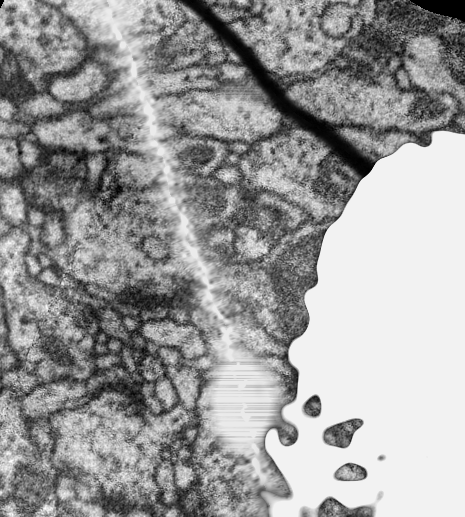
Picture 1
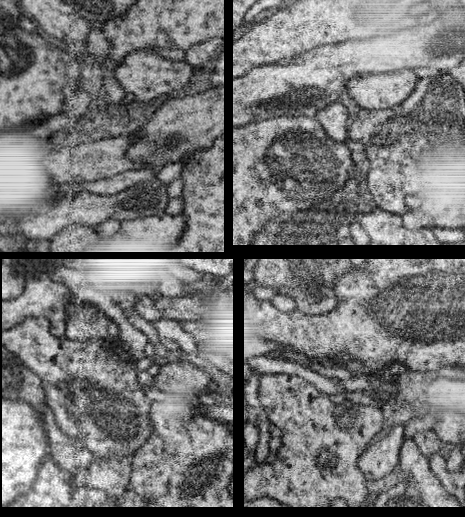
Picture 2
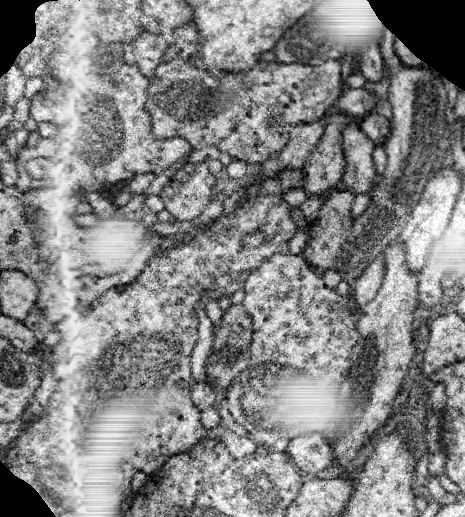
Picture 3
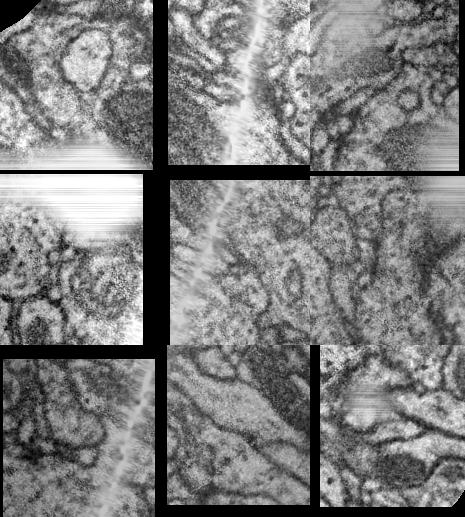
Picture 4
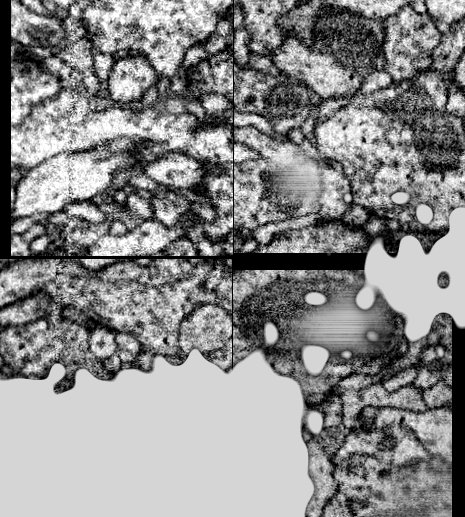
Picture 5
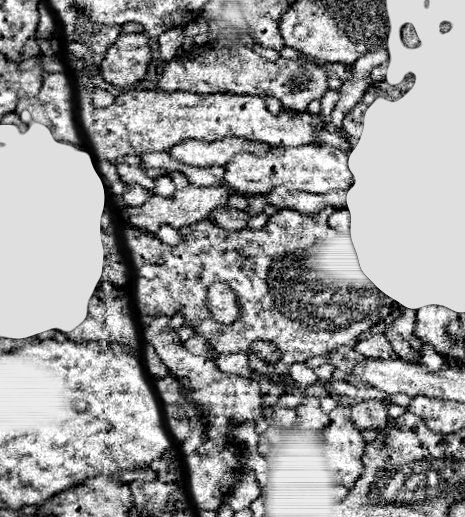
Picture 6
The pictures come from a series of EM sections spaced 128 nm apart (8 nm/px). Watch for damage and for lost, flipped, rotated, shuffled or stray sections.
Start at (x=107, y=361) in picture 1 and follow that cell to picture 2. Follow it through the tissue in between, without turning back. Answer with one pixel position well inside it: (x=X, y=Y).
(x=181, y=379)

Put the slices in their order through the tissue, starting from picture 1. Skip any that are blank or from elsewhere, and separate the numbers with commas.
1, 2, 3, 4, 5, 6

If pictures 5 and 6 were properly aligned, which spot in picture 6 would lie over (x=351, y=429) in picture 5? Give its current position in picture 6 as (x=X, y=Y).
(x=387, y=390)

